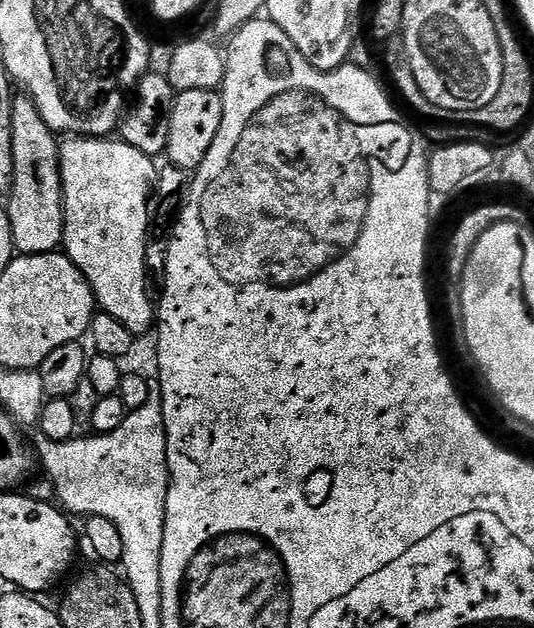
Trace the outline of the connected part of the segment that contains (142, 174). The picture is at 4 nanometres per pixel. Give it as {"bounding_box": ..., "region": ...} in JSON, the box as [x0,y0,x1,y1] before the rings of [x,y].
{"bounding_box":[59,136,157,336],"region":[[[71,136],[66,140],[68,142],[64,141],[59,148],[59,175],[63,181],[62,249],[87,278],[98,309],[121,320],[131,335],[139,336],[150,326],[152,329],[157,318],[153,294],[151,298],[147,291],[147,221],[151,218],[153,187],[157,182],[156,159],[111,136]]]}

